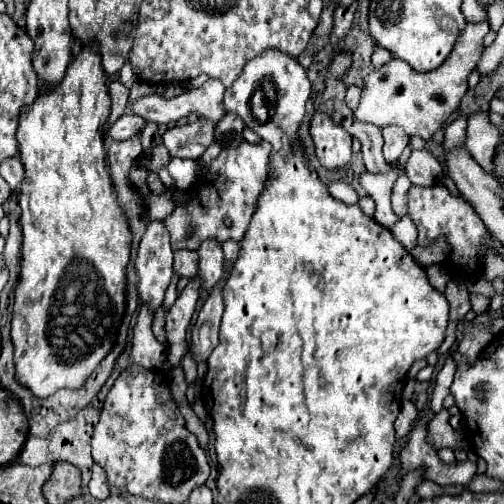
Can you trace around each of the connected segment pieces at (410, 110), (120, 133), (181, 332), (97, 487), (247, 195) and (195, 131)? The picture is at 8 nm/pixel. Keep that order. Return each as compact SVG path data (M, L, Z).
M488 21L466 25L466 31L460 35L460 41L456 41L456 49L450 53L448 61L444 61L444 65L432 73L416 73L400 59L392 59L388 65L376 69L366 77L362 99L354 111L354 117L376 127L398 125L404 127L408 135L418 135L424 141L432 139L436 129L456 111L464 93L468 91L468 75L480 63L484 53L484 35L488 31Z
M126 113L122 115L110 129L108 129L108 135L114 139L114 141L126 141L134 135L138 135L142 129L144 129L146 121L134 113Z
M194 277L192 281L188 281L184 291L178 295L176 303L172 305L170 313L166 315L168 345L186 343L186 331L188 331L188 325L190 325L192 315L196 311L198 289L200 289L200 277Z
M98 463L92 465L92 479L88 483L88 489L90 489L90 495L94 499L106 499L110 495L108 481L106 481L106 471Z
M242 141L238 147L222 149L222 153L198 175L190 189L186 189L188 201L184 205L176 205L174 211L162 219L164 227L170 231L172 249L190 249L198 251L204 241L240 241L248 229L248 221L252 217L252 209L256 205L256 197L266 181L266 167L270 157L270 145L260 141L258 145L250 145Z
M198 119L192 125L176 125L168 129L162 139L170 155L188 155L190 159L198 159L213 142L213 129L213 123Z

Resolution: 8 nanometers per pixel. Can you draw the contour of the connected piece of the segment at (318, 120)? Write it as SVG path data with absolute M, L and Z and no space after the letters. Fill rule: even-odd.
M316 111L310 133L316 145L316 157L326 169L346 169L352 161L352 137L334 121Z

